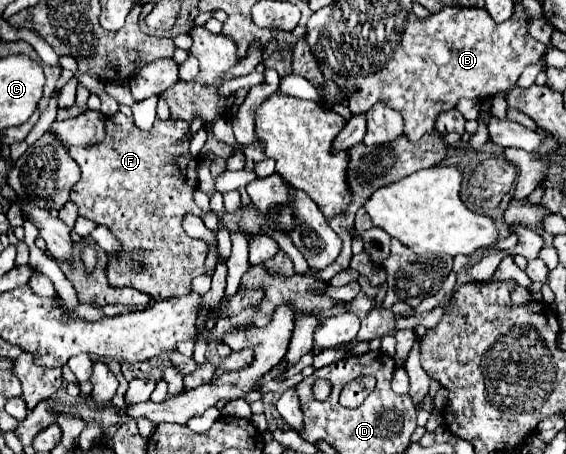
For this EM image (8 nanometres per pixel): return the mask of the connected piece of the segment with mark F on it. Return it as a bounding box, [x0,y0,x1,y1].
[69,113,207,301]

